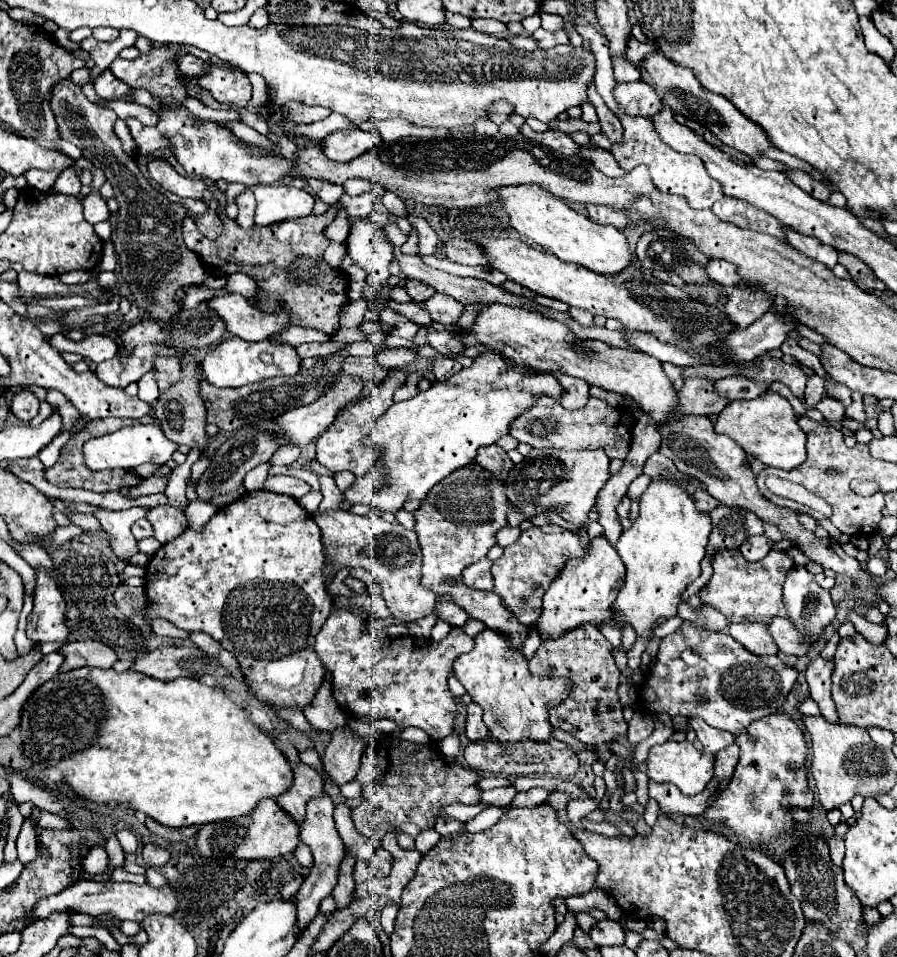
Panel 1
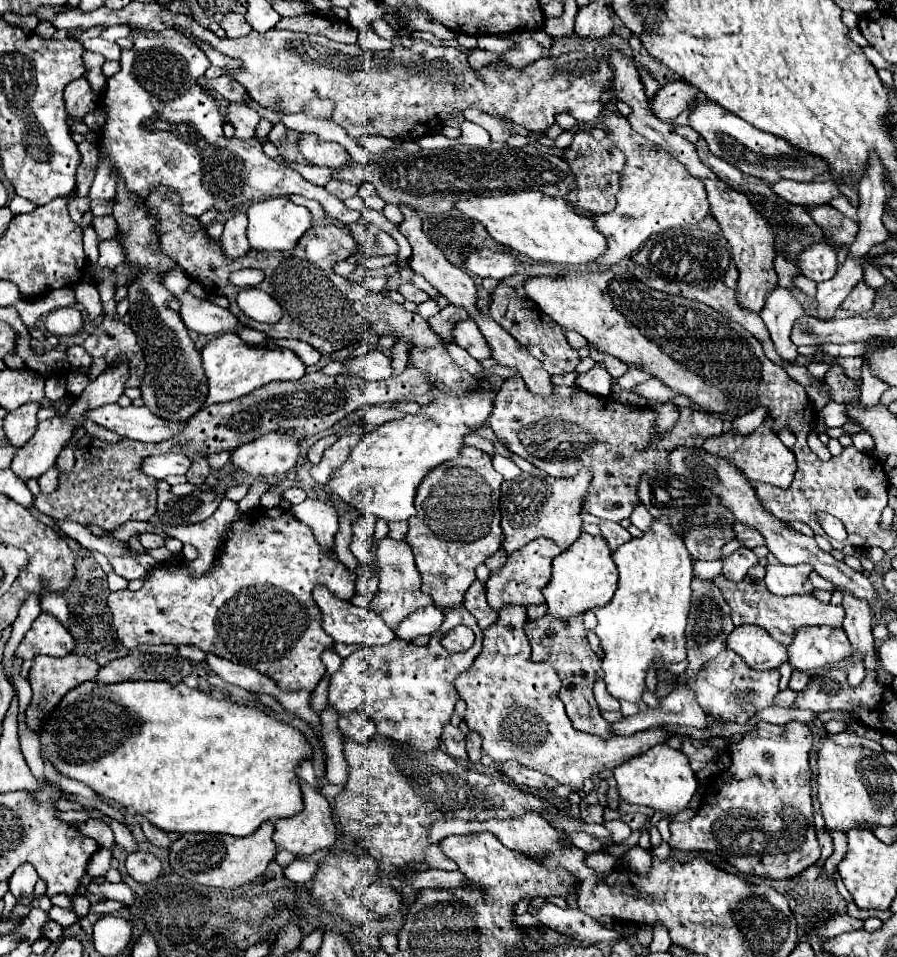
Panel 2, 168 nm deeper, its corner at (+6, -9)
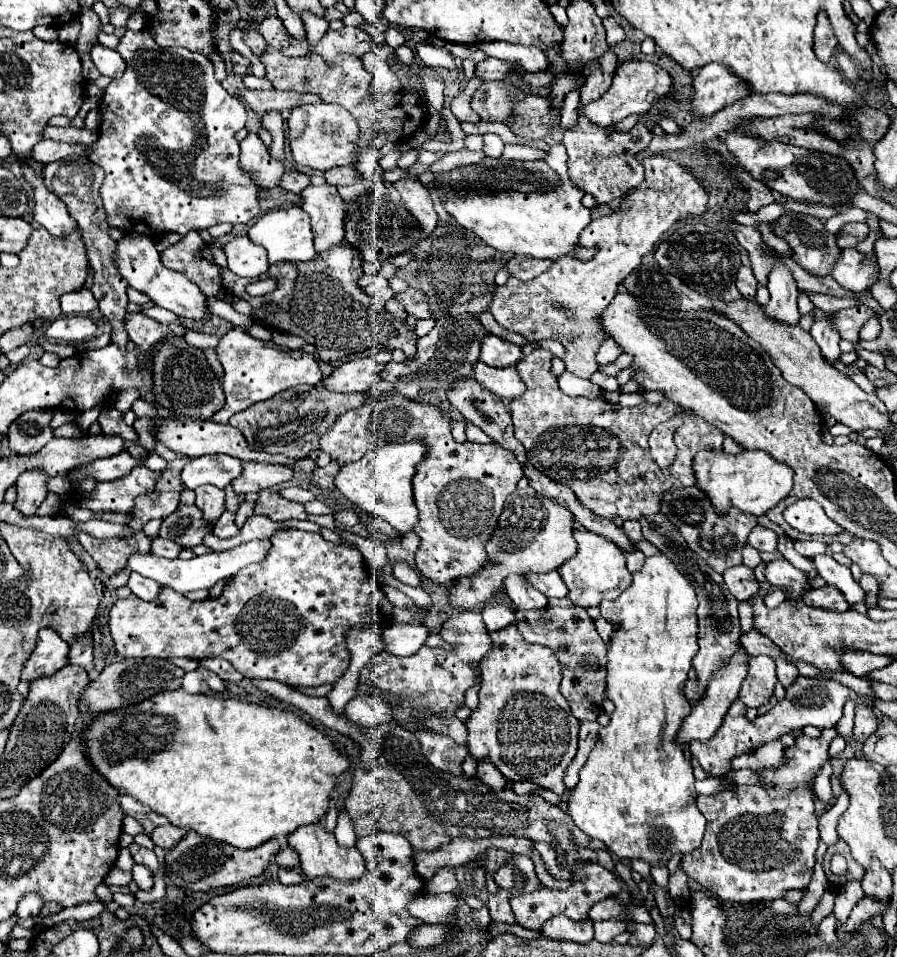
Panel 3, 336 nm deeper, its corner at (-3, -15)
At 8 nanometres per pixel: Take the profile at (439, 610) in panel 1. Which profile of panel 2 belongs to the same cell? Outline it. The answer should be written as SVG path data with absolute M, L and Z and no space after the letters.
M425 607L425 609L417 609L417 613L411 613L409 617L405 617L405 621L401 621L393 633L397 639L403 641L413 641L419 635L431 635L433 631L439 629L439 625L443 623L443 613L437 607Z

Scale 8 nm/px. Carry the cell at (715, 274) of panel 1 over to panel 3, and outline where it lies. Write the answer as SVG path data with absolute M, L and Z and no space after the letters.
M740 267L738 275L736 275L736 287L746 299L754 299L756 289L758 289L758 281L754 279L750 267Z

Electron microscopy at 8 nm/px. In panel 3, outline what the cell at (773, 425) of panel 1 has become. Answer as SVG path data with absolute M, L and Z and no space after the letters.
M700 451L694 457L694 473L696 487L700 487L716 507L716 511L724 513L732 507L738 507L742 513L752 513L756 517L764 515L768 509L778 505L792 487L794 471L786 467L786 463L776 463L768 451L744 451L740 455L730 455L726 451Z

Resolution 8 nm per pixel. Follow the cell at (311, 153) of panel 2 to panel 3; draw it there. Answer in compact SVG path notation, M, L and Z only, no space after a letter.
M314 103L292 109L288 119L292 157L300 165L308 165L318 171L328 171L336 165L350 165L356 147L356 119L336 103Z

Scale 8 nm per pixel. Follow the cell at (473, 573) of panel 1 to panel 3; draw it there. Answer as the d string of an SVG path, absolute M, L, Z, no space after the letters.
M498 601L482 607L480 615L482 615L488 631L498 631L498 629L514 623L514 611L510 611L504 603L498 603Z

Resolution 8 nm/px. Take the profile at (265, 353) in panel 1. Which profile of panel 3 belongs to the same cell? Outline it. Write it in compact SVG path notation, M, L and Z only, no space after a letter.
M236 329L228 331L220 339L220 343L216 347L216 355L224 367L222 387L224 387L224 395L226 395L224 407L212 415L212 421L216 421L216 423L228 423L228 419L234 413L244 411L258 401L270 399L284 389L296 387L300 383L318 385L322 381L322 371L312 355L308 355L300 349L298 351L284 349L272 341L266 343L266 341L254 339L246 331L236 331Z

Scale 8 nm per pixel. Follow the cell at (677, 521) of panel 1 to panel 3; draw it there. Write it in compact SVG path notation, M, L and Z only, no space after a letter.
M658 553L654 557L646 557L644 565L640 571L634 573L632 585L614 601L602 601L600 605L600 613L602 617L612 625L612 639L608 645L608 697L614 701L616 709L610 715L610 723L608 727L600 729L600 743L594 747L594 751L588 757L588 763L582 767L580 771L580 783L576 785L576 789L572 791L572 795L568 797L568 815L574 819L574 823L590 837L604 841L604 845L618 857L618 859L634 859L640 857L644 861L648 861L650 865L656 863L666 863L670 859L672 853L692 853L704 835L704 827L706 827L706 819L700 815L698 805L696 805L696 791L694 791L694 775L692 775L692 765L684 759L684 751L672 743L672 739L676 737L674 733L678 731L682 719L692 711L692 707L688 705L686 697L682 695L682 683L688 679L688 671L692 667L692 659L698 651L698 643L696 643L696 635L698 635L698 623L696 623L696 591L692 587L692 583L678 571L678 567L674 567L674 563L670 563L670 559L666 559L666 555Z

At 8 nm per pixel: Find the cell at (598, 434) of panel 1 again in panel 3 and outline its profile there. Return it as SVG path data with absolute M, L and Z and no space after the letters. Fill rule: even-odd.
M534 349L530 355L522 357L516 365L520 379L526 383L526 393L510 403L514 435L526 447L530 465L536 467L540 473L544 473L546 477L562 485L568 485L582 501L582 505L588 507L594 515L600 515L610 521L618 515L624 521L626 519L638 521L640 517L656 515L660 509L660 499L666 489L694 485L694 469L692 469L694 455L702 449L712 449L712 451L722 449L722 441L724 441L722 431L718 431L714 425L706 423L704 419L698 419L698 415L682 413L680 407L674 407L674 403L670 401L662 401L660 405L642 403L638 407L622 407L618 403L608 403L602 399L564 395L556 383L556 377L550 373L552 357L554 355L550 351ZM674 417L682 419L682 425L674 431L674 443L678 447L678 455L670 467L662 469L654 463L654 459L650 459L648 437L658 423L670 421Z

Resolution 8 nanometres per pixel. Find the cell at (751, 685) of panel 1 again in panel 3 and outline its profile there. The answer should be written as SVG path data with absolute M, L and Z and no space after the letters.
M766 655L750 657L748 661L748 675L742 681L738 699L750 709L758 709L760 705L768 703L768 699L774 695L774 685L778 683L776 679L776 665L772 659Z

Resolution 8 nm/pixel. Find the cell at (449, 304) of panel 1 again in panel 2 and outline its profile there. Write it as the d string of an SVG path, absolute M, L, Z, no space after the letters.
M473 319L461 321L461 325L453 329L453 335L455 335L455 343L465 351L469 351L469 355L475 357L477 361L485 361L491 357L491 347L483 337L483 333L477 329L477 323Z

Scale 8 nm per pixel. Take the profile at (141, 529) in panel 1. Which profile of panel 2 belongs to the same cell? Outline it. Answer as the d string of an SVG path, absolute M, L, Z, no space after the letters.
M147 531L139 535L139 541L141 541L141 545L145 549L155 549L155 547L163 547L165 545L165 539L163 537L159 537L155 533L147 533Z

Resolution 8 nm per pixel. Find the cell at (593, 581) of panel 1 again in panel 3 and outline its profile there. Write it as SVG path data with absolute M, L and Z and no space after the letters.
M576 529L574 539L578 543L578 555L558 569L562 581L568 587L568 599L584 609L598 607L606 597L616 599L630 585L632 579L632 573L626 569L624 553L612 541L586 529Z

